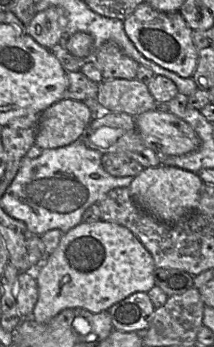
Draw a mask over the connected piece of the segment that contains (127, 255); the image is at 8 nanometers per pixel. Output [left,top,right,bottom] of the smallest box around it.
[33,220,155,324]

